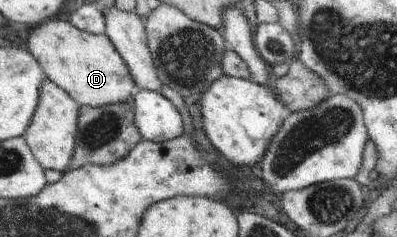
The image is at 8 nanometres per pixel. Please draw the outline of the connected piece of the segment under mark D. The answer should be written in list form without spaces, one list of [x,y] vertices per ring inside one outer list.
[[[53,19],[33,27],[28,42],[29,52],[43,66],[47,78],[66,90],[79,108],[125,102],[137,87],[130,70],[105,33],[93,34],[79,30],[71,21]]]

